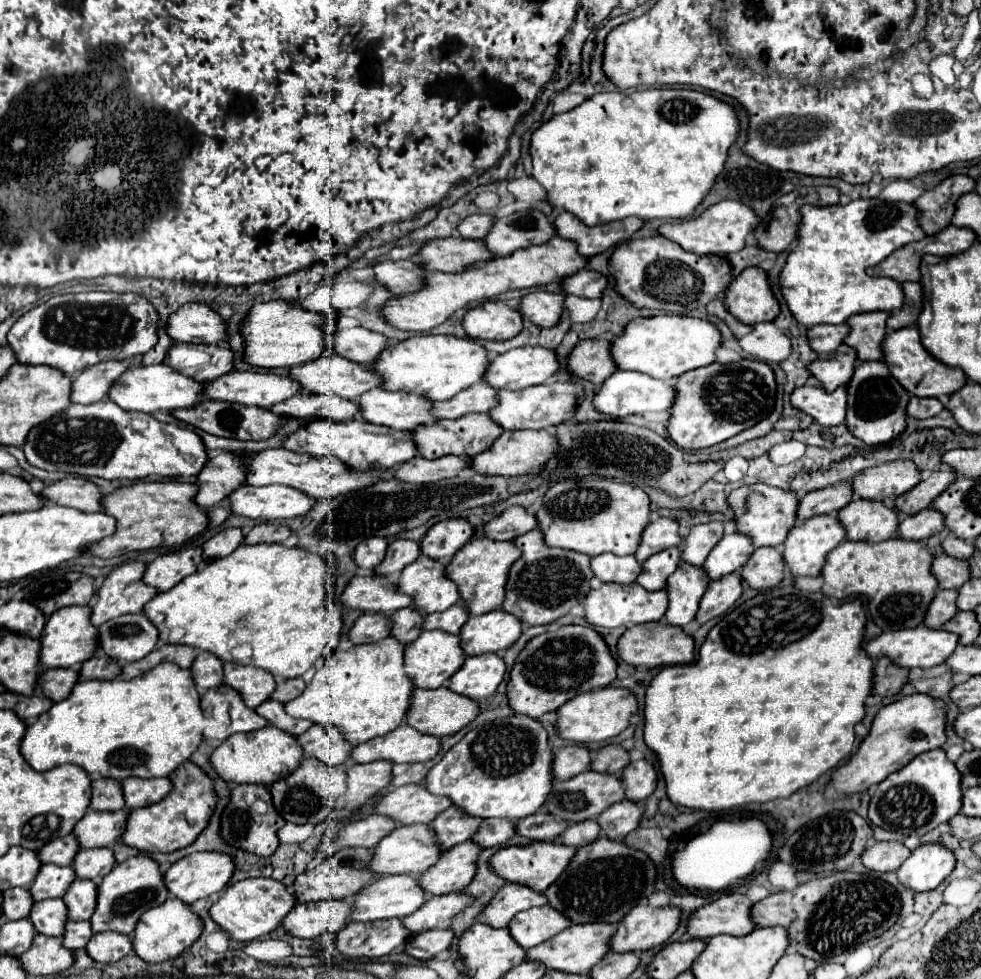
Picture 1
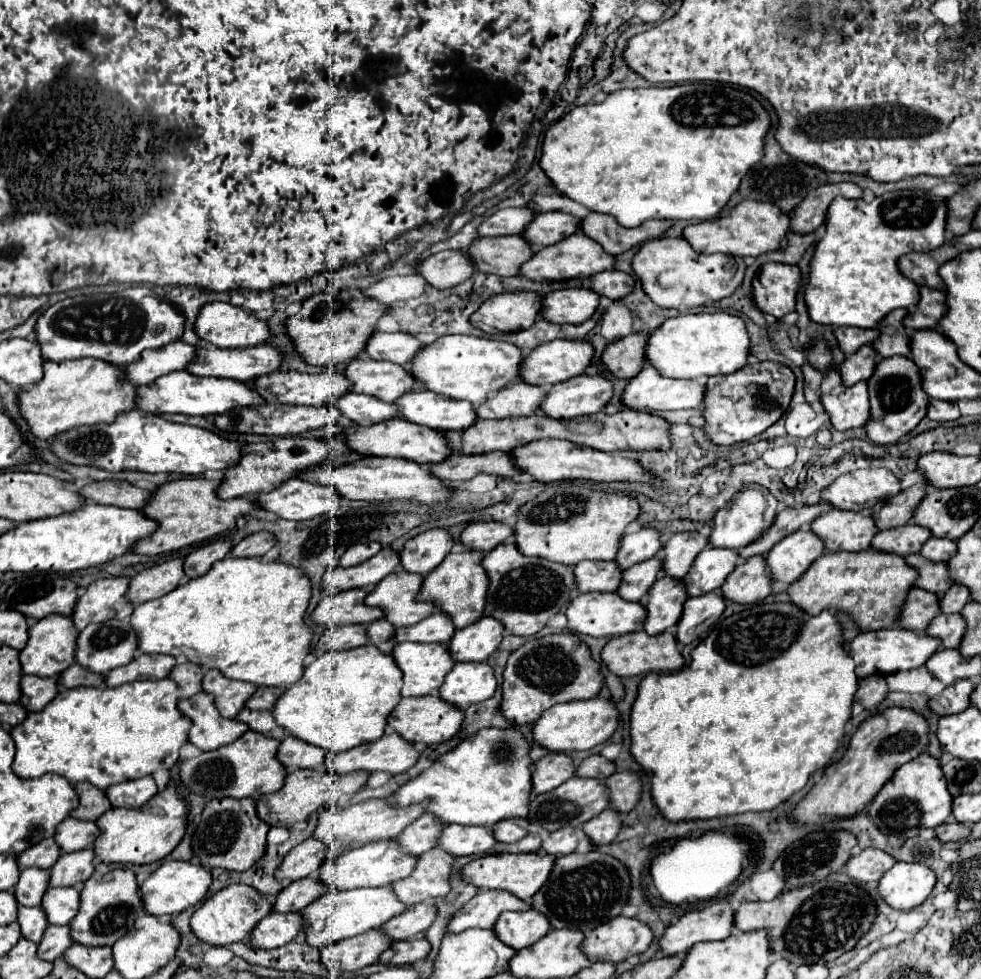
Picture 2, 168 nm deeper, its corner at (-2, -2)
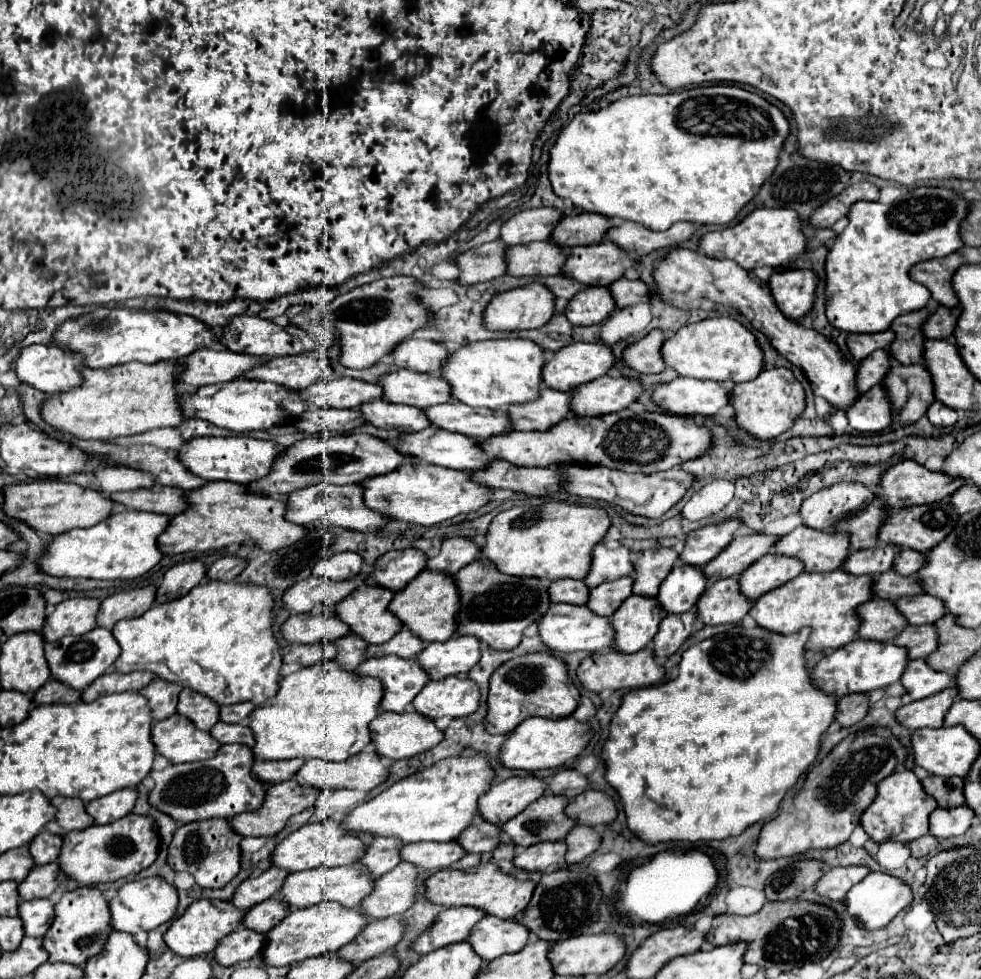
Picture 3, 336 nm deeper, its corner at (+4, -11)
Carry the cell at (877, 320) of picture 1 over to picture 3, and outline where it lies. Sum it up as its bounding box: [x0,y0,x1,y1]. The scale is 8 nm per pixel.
[888,309,930,365]

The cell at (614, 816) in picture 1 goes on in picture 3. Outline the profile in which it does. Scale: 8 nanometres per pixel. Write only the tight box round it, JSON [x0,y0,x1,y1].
[566,825,600,865]

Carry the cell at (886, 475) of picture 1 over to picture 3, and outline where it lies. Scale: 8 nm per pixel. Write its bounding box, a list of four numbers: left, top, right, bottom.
[800,483,874,531]

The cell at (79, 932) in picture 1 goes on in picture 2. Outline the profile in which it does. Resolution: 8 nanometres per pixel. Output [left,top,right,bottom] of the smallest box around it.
[38,926,74,962]

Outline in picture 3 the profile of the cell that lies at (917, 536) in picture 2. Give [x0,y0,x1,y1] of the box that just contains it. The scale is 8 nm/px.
[840,545,900,575]

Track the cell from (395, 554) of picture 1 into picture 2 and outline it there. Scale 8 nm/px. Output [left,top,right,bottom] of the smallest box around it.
[324,546,400,594]

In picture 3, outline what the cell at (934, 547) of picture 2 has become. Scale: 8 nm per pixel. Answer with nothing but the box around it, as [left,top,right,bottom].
[894,549,924,575]

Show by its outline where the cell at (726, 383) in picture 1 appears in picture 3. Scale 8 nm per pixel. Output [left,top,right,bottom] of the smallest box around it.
[732,367,806,439]

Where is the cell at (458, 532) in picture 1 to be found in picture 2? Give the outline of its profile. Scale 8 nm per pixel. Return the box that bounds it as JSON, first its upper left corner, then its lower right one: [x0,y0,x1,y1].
[400,528,454,576]

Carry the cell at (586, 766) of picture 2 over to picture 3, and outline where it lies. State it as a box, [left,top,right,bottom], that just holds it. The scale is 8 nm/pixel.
[544,769,590,799]

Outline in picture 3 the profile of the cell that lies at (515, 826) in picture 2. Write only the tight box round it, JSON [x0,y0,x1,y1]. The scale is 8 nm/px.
[456,821,500,853]

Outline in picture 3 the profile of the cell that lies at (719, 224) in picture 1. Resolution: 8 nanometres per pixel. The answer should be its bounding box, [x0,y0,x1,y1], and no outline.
[700,207,806,271]

